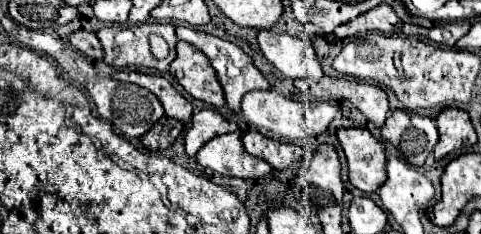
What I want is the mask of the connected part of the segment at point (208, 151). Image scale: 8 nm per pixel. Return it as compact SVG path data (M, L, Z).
M242 132L234 134L222 134L214 140L208 140L196 154L196 160L212 168L218 174L224 176L236 176L236 178L260 178L268 172L272 172L272 166L268 168L268 162L262 158L250 156L242 146Z

